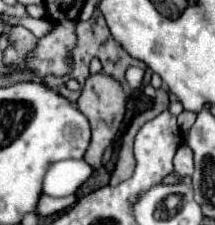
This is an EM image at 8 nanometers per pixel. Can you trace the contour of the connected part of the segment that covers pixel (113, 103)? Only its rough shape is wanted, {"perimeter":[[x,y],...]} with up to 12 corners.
{"perimeter":[[90,74],[78,108],[90,120],[84,160],[98,168],[128,94],[108,74]]}

